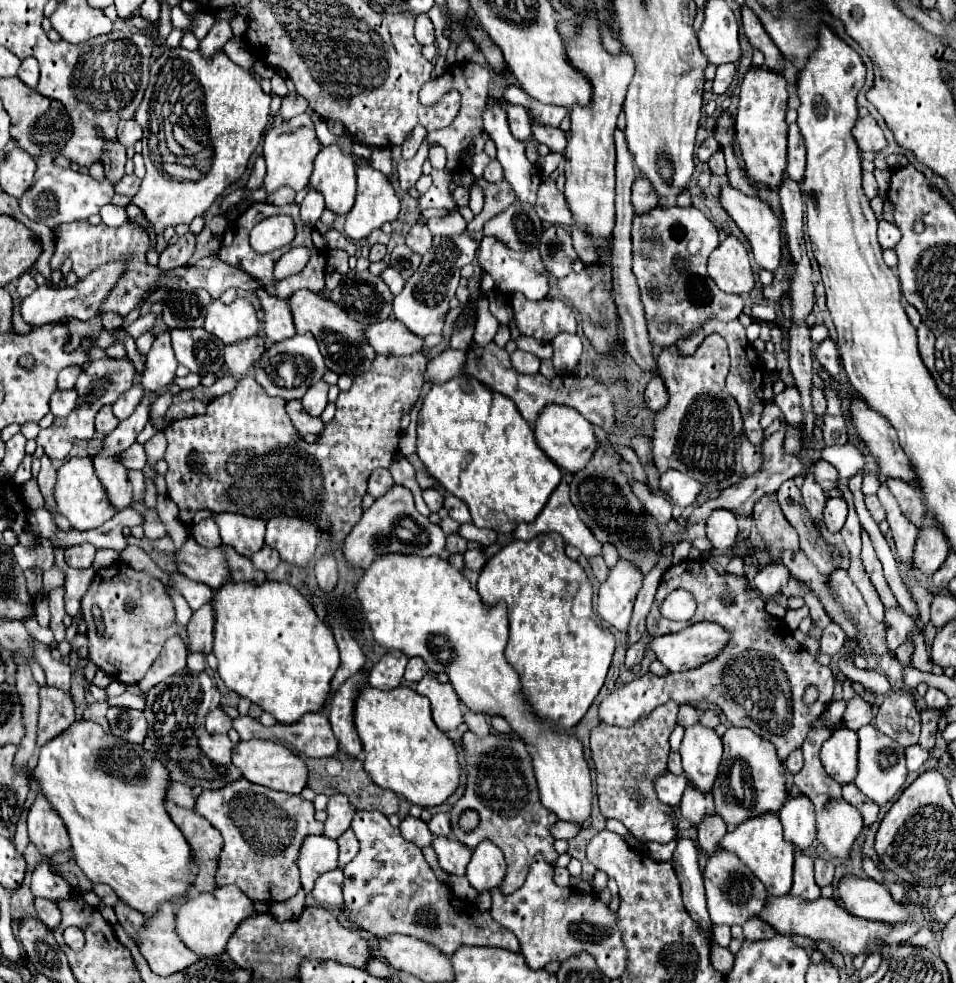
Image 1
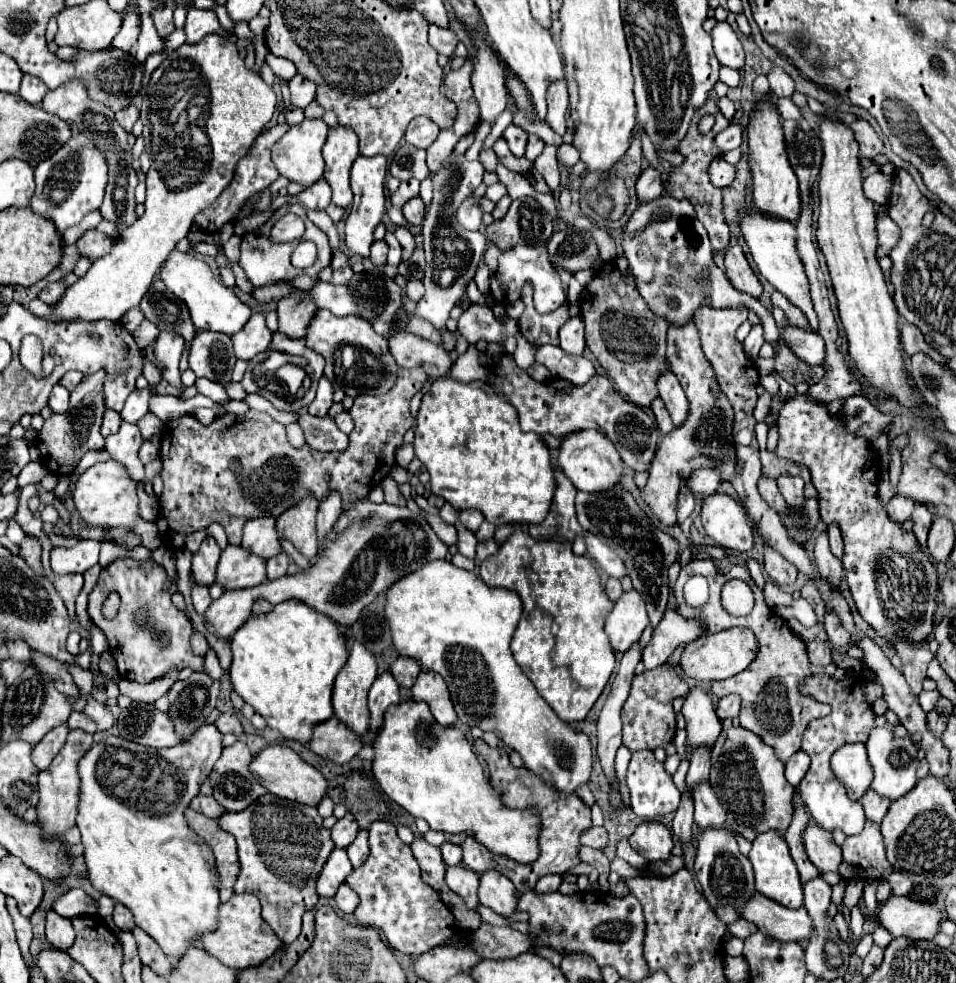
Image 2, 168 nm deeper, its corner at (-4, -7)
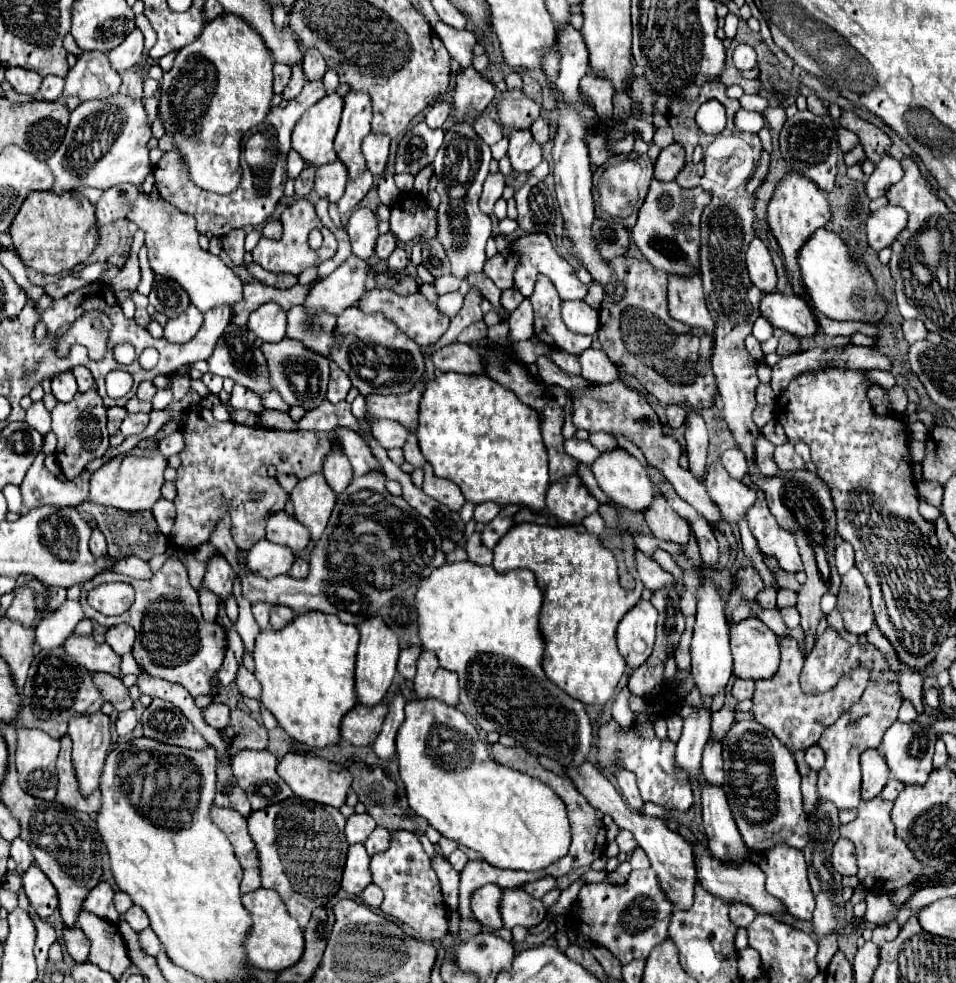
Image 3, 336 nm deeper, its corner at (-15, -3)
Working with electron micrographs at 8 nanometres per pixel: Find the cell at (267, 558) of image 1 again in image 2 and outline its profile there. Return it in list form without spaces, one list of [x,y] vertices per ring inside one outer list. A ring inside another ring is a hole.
[[[279,553],[275,559],[267,559],[267,577],[277,579],[287,573],[287,567],[289,567],[287,553]]]

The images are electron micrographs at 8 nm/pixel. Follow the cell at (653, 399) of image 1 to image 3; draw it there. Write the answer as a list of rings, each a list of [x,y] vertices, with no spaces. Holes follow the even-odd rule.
[[[668,405],[668,407],[666,407],[666,419],[668,419],[668,425],[670,425],[672,429],[682,427],[682,423],[684,423],[684,419],[686,419],[684,407],[680,407],[680,405]]]

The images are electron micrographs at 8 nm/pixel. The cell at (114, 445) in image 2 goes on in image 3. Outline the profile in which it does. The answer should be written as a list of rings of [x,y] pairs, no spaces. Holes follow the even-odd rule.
[[[130,413],[130,415],[126,415],[126,419],[122,421],[120,431],[122,431],[124,437],[140,435],[140,433],[148,427],[148,421],[150,421],[150,417],[148,417],[146,413]]]

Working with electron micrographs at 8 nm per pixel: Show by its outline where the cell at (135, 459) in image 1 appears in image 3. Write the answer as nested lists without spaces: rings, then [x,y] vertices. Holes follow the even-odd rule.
[[[176,431],[176,433],[172,433],[170,437],[166,437],[166,439],[162,439],[162,443],[160,443],[160,453],[168,459],[168,457],[172,457],[172,455],[176,455],[176,453],[180,453],[182,449],[184,449],[184,439],[182,439],[182,435],[180,435],[180,431]]]

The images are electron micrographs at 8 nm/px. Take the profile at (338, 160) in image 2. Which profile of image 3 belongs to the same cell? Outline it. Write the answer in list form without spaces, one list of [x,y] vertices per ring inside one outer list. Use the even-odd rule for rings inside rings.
[[[348,93],[344,97],[342,121],[334,141],[338,159],[346,165],[350,179],[358,179],[366,171],[362,157],[362,141],[370,133],[372,105],[366,93]]]

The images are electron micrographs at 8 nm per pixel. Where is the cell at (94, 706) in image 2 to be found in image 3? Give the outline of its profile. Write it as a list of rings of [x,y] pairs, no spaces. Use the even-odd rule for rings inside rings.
[[[134,709],[122,711],[122,713],[118,713],[118,719],[116,719],[116,733],[120,737],[124,737],[124,735],[128,735],[136,727],[136,723],[138,723],[138,717],[136,717]]]

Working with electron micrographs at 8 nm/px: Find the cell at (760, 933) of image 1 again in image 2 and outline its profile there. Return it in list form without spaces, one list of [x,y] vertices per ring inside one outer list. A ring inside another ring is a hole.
[[[739,919],[739,921],[731,923],[731,925],[727,925],[727,929],[731,931],[731,935],[741,937],[741,939],[745,939],[745,937],[749,937],[749,933],[755,933],[757,931],[757,927],[753,923],[745,921],[745,919]]]

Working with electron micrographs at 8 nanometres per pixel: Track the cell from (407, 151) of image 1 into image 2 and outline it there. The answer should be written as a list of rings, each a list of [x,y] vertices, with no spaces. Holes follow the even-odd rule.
[[[415,117],[405,133],[405,141],[417,149],[427,149],[439,135],[439,127],[427,117]]]

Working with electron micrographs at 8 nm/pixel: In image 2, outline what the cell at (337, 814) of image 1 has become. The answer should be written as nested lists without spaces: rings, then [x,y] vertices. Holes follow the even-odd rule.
[[[347,813],[331,827],[331,837],[335,841],[335,847],[349,847],[355,841],[357,833],[359,833],[359,825],[351,813]]]

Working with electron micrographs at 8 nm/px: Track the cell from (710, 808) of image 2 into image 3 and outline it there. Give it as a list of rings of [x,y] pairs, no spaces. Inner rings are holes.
[[[710,739],[706,749],[704,749],[704,757],[702,757],[702,771],[704,771],[704,779],[708,785],[720,785],[724,783],[724,769],[722,769],[722,755],[720,755],[722,747],[718,741]]]

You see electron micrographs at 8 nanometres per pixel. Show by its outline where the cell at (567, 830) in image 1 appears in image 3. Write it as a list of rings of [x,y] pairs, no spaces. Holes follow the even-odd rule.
[[[620,831],[620,833],[616,835],[616,843],[618,843],[620,851],[624,851],[624,853],[628,853],[628,851],[634,851],[634,847],[638,845],[638,843],[634,841],[632,833],[628,833],[628,831]]]

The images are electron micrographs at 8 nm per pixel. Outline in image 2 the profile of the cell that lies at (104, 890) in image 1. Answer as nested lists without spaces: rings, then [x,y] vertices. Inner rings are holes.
[[[121,903],[115,905],[113,921],[115,921],[115,925],[117,925],[121,931],[131,931],[131,929],[135,927],[135,921],[133,921],[131,911],[129,911],[125,905],[121,905]]]

